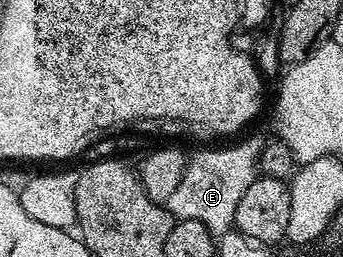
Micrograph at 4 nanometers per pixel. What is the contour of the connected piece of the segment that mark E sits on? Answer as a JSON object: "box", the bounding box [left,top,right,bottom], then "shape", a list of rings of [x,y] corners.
{"box":[165,142,260,236],"shape":[[[243,142],[240,146],[223,146],[220,150],[203,150],[200,154],[195,155],[192,153],[183,173],[181,184],[177,184],[173,196],[169,196],[169,200],[165,203],[171,212],[172,219],[197,220],[201,224],[205,224],[205,228],[209,228],[209,232],[216,236],[230,232],[235,224],[237,203],[241,201],[241,196],[245,196],[245,188],[249,188],[249,184],[253,184],[253,180],[257,176],[260,149],[260,143]]]}

